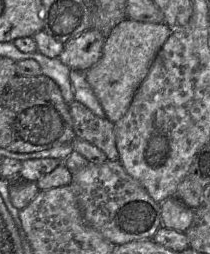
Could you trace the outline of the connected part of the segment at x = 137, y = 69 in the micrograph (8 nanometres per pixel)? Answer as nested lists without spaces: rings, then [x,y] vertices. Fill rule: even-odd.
[[[125,19],[108,33],[100,60],[85,74],[109,121],[116,123],[126,114],[153,60],[171,33],[172,29],[165,23],[154,24],[131,19]]]

